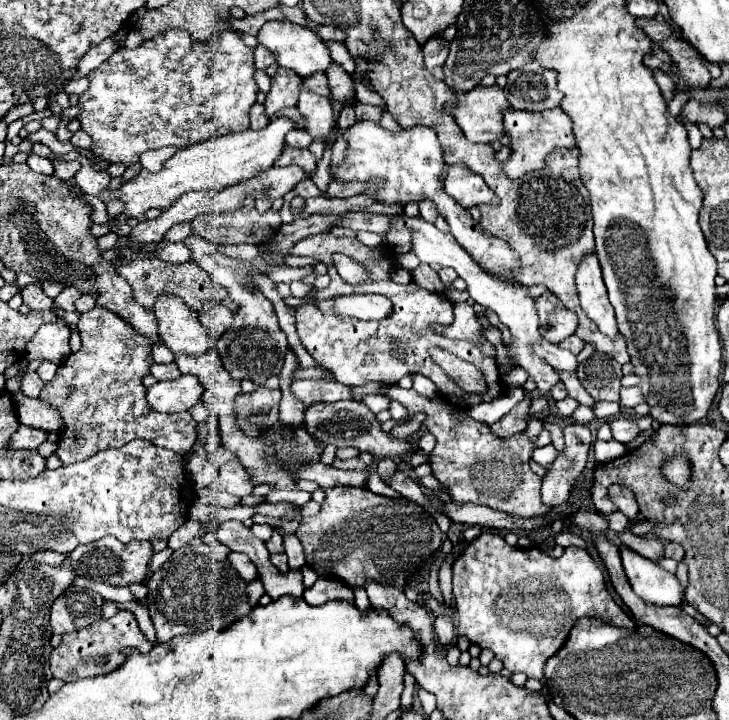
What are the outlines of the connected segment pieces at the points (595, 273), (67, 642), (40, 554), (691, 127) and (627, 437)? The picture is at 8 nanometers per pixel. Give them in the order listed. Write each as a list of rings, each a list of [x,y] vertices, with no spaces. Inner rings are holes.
[[[588,254],[580,262],[576,272],[576,286],[578,286],[582,310],[588,314],[588,318],[594,320],[604,334],[616,336],[618,326],[614,318],[614,308],[608,300],[596,254]]]
[[[120,610],[108,620],[98,620],[96,624],[88,628],[64,634],[60,646],[54,648],[50,654],[50,672],[54,678],[62,682],[74,682],[74,680],[88,678],[88,676],[108,674],[124,662],[122,648],[138,648],[144,654],[152,650],[152,644],[140,632],[138,622],[130,610]]]
[[[38,550],[30,556],[34,562],[44,562],[44,564],[62,564],[64,562],[64,554],[52,552],[52,550]]]
[[[684,122],[684,124],[688,131],[688,139],[691,148],[692,149],[699,148],[703,140],[703,136],[699,128],[696,125],[689,122]]]
[[[620,416],[620,418],[614,418],[614,420],[610,422],[610,426],[612,426],[612,436],[614,436],[614,440],[618,440],[618,442],[622,442],[622,444],[632,442],[632,440],[638,436],[638,432],[640,432],[640,428],[638,428],[638,424],[636,424],[634,418],[624,418],[624,416]]]

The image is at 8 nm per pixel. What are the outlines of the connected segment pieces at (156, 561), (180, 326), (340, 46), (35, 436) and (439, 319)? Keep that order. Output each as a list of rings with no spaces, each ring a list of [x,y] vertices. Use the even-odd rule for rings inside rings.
[[[168,548],[162,550],[162,552],[158,552],[158,554],[154,554],[152,560],[150,560],[150,564],[148,564],[148,574],[150,574],[150,572],[154,574],[154,572],[156,572],[156,570],[158,570],[166,560],[168,560],[170,554],[172,554],[172,550],[168,550]]]
[[[158,296],[152,312],[158,320],[158,334],[162,342],[174,354],[186,352],[198,356],[212,344],[212,340],[204,332],[204,326],[198,320],[198,312],[188,308],[186,302],[178,296]]]
[[[326,40],[326,46],[328,46],[330,56],[332,56],[334,62],[340,62],[350,74],[356,72],[356,60],[348,52],[348,48],[344,48],[344,42],[340,42],[340,40]]]
[[[20,426],[18,432],[12,436],[12,448],[38,448],[48,438],[46,430]]]
[[[328,232],[328,234],[316,234],[316,236],[308,236],[308,238],[300,240],[300,244],[296,244],[290,254],[292,256],[312,256],[316,260],[322,260],[328,266],[328,274],[330,274],[332,282],[328,288],[314,292],[316,300],[328,300],[334,296],[346,296],[346,294],[354,294],[354,292],[362,292],[362,294],[372,292],[372,294],[382,294],[392,302],[392,314],[378,322],[362,322],[362,320],[354,320],[354,318],[324,314],[314,304],[312,306],[302,304],[296,308],[296,328],[298,328],[302,346],[316,360],[316,364],[330,370],[338,382],[342,382],[346,386],[362,386],[366,382],[396,384],[404,376],[422,374],[438,386],[442,398],[446,398],[454,408],[468,408],[472,400],[476,404],[490,402],[504,394],[504,386],[502,386],[495,360],[480,354],[480,348],[472,342],[444,338],[442,334],[434,332],[434,328],[432,328],[434,324],[440,324],[440,326],[452,324],[452,320],[454,320],[452,302],[446,296],[432,294],[416,284],[402,286],[402,284],[394,284],[388,278],[388,272],[392,266],[392,260],[386,258],[386,254],[390,254],[388,248],[380,248],[380,250],[368,248],[362,242],[358,242],[356,238],[336,238]],[[334,254],[346,254],[352,260],[360,262],[368,270],[368,280],[358,286],[344,282],[332,264]],[[434,346],[440,346],[440,348],[476,364],[484,372],[484,378],[488,380],[490,390],[484,396],[466,396],[466,392],[460,392],[460,388],[456,388],[456,384],[428,356],[428,350]]]

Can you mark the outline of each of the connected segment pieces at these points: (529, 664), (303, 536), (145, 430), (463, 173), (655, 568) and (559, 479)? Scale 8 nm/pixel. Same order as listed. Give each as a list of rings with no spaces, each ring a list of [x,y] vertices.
[[[482,532],[474,542],[468,544],[464,554],[454,562],[454,598],[456,598],[456,632],[468,636],[472,644],[488,648],[506,670],[524,672],[528,678],[542,680],[544,662],[560,650],[566,636],[580,616],[596,616],[618,628],[634,628],[636,622],[630,618],[610,596],[602,570],[590,558],[584,548],[570,546],[560,558],[550,558],[540,548],[516,548],[508,546],[506,540],[492,532]]]
[[[334,486],[324,488],[324,492],[326,500],[322,502],[322,510],[312,518],[304,518],[304,522],[300,520],[300,526],[296,530],[296,536],[304,546],[306,564],[310,564],[318,572],[318,576],[340,578],[352,588],[364,586],[366,578],[374,578],[384,586],[396,586],[404,590],[408,580],[442,544],[442,532],[436,520],[416,502],[410,502],[406,498],[378,496],[358,486]]]
[[[100,306],[80,314],[78,330],[82,348],[58,366],[56,376],[40,392],[40,400],[56,406],[64,418],[64,430],[56,450],[58,458],[64,464],[80,462],[96,452],[124,446],[136,438],[150,440],[156,446],[186,456],[196,442],[194,418],[188,412],[156,412],[146,400],[142,378],[152,366],[152,344],[148,338],[132,332],[124,320]]]
[[[450,168],[444,180],[444,190],[462,208],[472,208],[480,204],[498,204],[498,196],[486,186],[482,176],[468,172],[466,168]]]
[[[620,546],[620,556],[628,582],[642,600],[656,606],[680,606],[680,582],[674,574],[644,556],[638,556],[628,546]]]
[[[570,424],[564,428],[564,450],[560,450],[548,474],[542,478],[542,500],[556,508],[564,504],[582,474],[588,450],[592,444],[592,432],[584,424]]]

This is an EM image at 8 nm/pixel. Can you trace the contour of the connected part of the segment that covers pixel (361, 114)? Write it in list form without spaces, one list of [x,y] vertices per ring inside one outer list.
[[[360,101],[355,102],[354,111],[356,114],[357,121],[369,120],[379,122],[383,113],[383,110],[381,108],[362,103]]]

